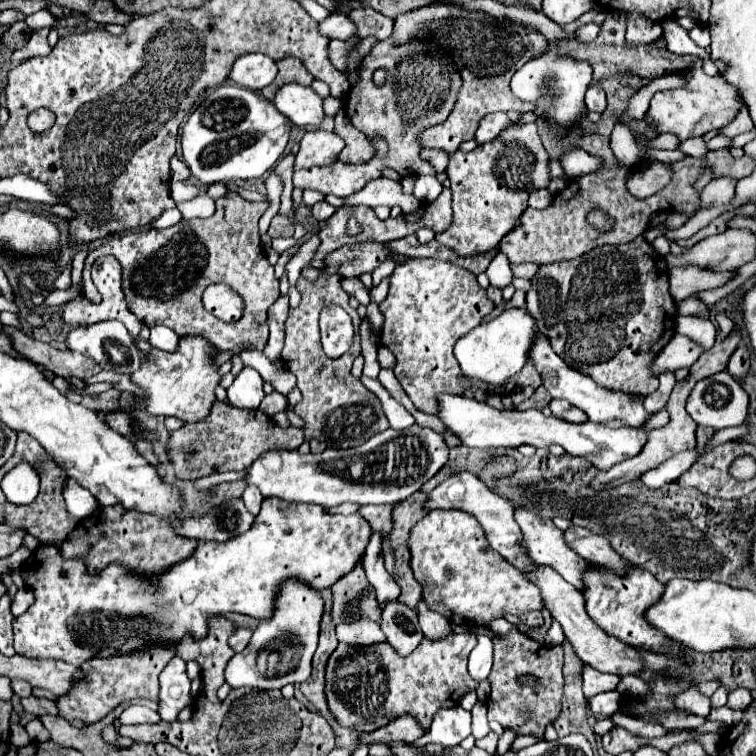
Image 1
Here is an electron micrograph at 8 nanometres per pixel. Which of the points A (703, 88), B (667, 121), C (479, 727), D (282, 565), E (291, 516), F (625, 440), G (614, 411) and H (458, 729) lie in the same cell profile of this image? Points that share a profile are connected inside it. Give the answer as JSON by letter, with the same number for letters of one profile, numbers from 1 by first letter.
{"A":1,"B":1,"C":2,"D":3,"E":3,"F":4,"G":5,"H":6}

